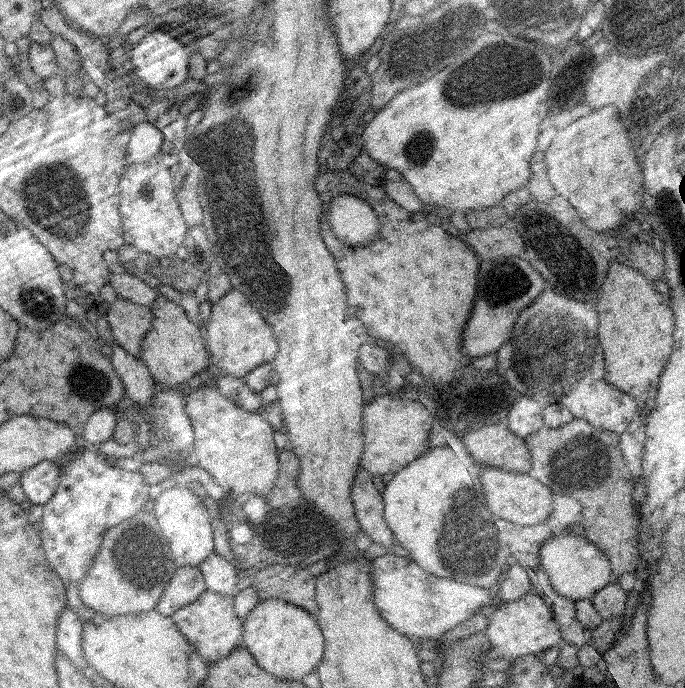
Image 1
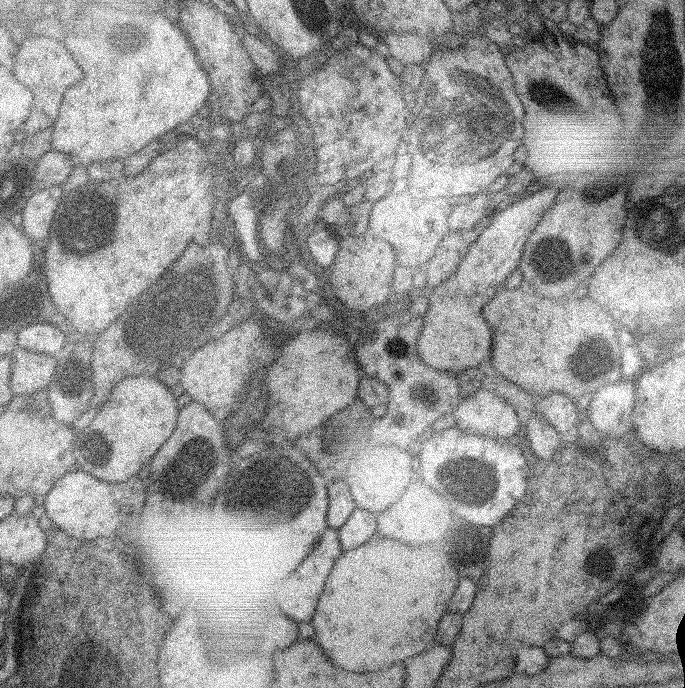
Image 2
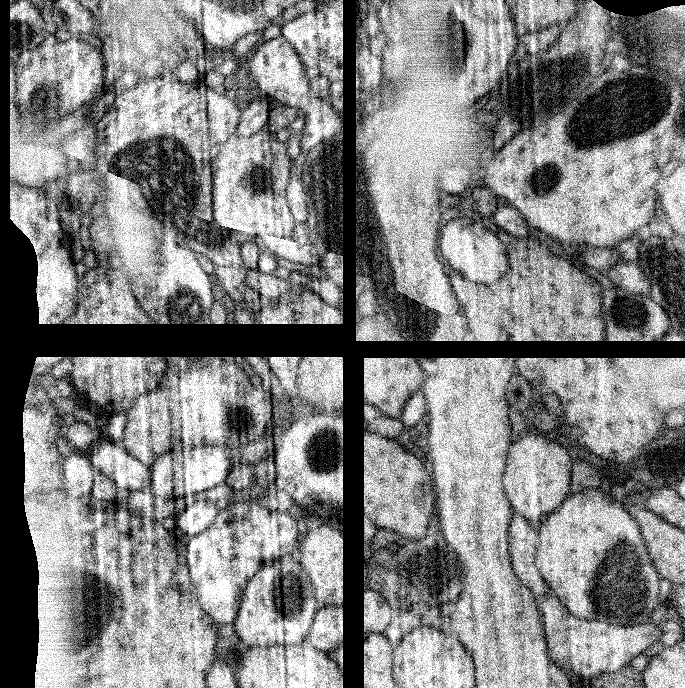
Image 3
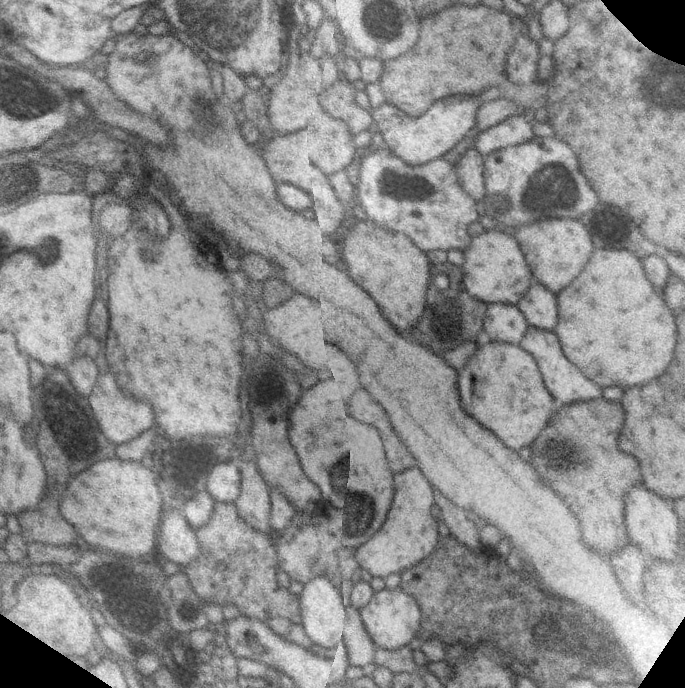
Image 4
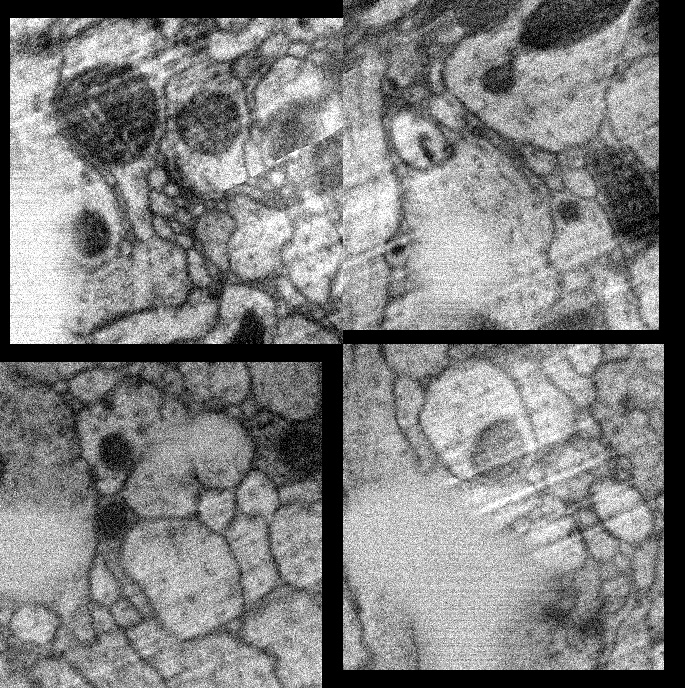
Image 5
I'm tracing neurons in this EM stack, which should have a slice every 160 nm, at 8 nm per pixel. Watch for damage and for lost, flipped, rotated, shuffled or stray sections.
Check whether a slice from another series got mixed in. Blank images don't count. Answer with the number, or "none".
none

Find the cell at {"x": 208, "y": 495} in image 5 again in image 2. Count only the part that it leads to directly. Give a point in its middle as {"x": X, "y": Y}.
{"x": 359, "y": 528}

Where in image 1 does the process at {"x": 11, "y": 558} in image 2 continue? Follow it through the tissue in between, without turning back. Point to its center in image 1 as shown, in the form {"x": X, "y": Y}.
{"x": 527, "y": 627}

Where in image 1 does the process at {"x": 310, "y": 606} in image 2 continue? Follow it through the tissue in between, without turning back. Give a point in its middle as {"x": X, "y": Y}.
{"x": 210, "y": 625}

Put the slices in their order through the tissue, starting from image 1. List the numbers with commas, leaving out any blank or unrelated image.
1, 3, 5, 4, 2

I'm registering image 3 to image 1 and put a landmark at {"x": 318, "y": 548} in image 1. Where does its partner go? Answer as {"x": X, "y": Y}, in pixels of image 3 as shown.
{"x": 469, "y": 585}

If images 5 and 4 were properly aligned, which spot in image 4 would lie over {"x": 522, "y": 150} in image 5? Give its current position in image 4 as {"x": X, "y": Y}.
{"x": 92, "y": 309}

